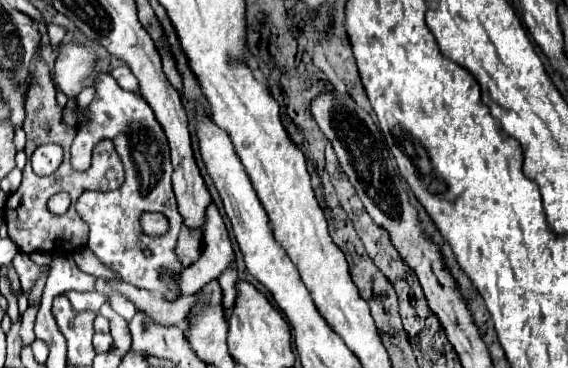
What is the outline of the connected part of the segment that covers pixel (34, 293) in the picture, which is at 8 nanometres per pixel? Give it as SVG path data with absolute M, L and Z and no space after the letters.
M42 274L38 280L36 280L36 284L34 284L34 288L28 292L28 302L32 304L40 304L40 300L42 300L42 290L44 290L44 284L46 284L46 276L48 274Z

